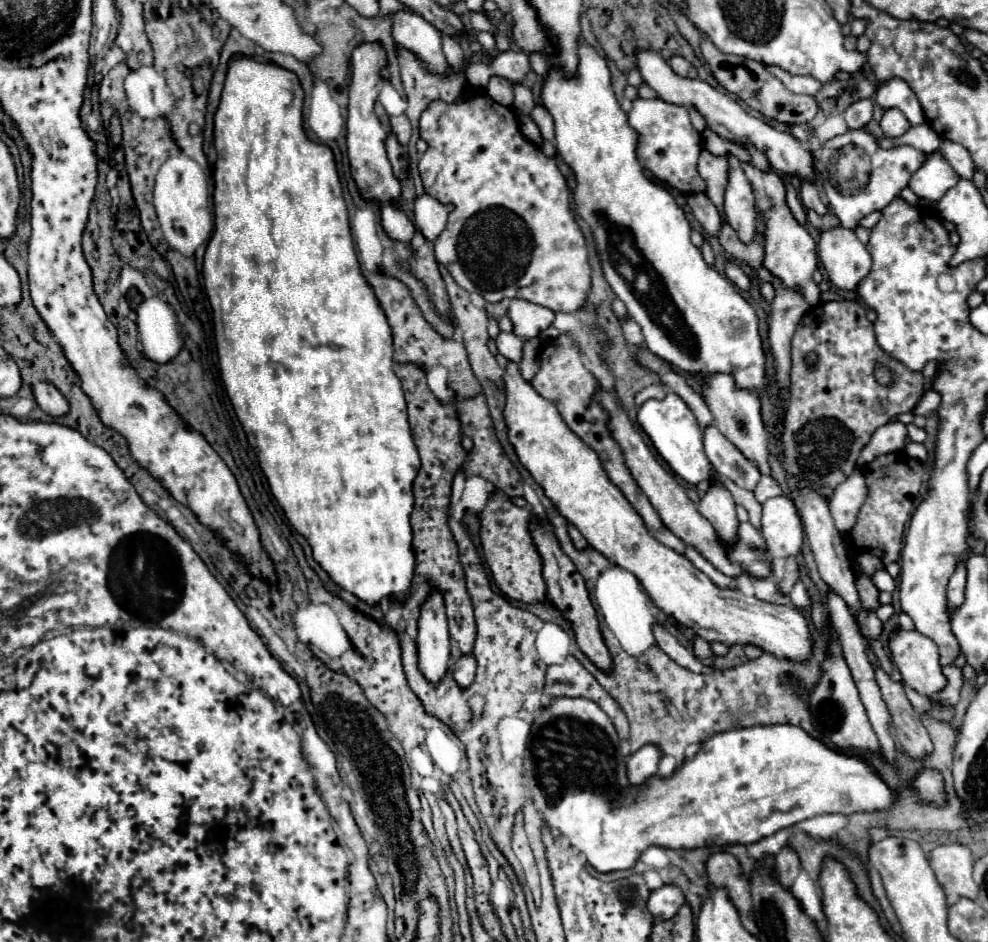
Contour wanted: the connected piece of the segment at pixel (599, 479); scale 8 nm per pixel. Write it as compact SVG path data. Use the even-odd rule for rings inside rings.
M508 361L506 369L504 369L504 393L506 393L504 421L508 427L508 439L514 447L520 463L528 469L528 473L534 477L534 481L544 487L546 497L558 507L558 511L572 525L576 525L576 529L586 537L590 547L600 551L610 563L616 563L628 571L632 571L632 575L636 575L636 579L644 585L646 593L650 595L650 599L654 601L654 605L658 609L662 609L666 615L674 617L676 623L682 623L682 625L694 629L696 635L706 639L708 643L712 643L712 641L722 641L728 645L752 643L752 645L762 647L768 653L774 653L776 657L788 657L788 659L796 659L796 661L802 661L810 655L812 641L810 641L808 625L806 625L806 619L798 611L794 611L792 607L786 607L786 605L766 603L756 597L746 597L738 589L720 591L720 587L716 587L702 571L696 571L696 567L692 567L692 563L688 563L688 559L684 555L680 555L680 553L672 551L670 547L664 547L662 543L652 539L652 535L644 527L644 521L640 519L640 515L626 501L622 491L608 479L596 451L592 447L588 447L566 425L566 421L562 419L562 415L558 413L558 409L552 401L548 401L540 393L536 393L536 389L520 375L520 367L514 361Z

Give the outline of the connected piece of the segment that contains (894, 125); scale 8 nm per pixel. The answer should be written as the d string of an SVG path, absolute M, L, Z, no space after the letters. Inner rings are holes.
M888 109L880 119L880 127L886 137L900 137L910 129L910 123L898 109Z

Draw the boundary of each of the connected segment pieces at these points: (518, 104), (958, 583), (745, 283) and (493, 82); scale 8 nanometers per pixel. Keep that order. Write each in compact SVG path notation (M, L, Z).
M514 85L514 107L522 115L530 115L534 109L534 97L532 97L530 89L526 89L524 85Z
M960 559L956 563L956 571L948 581L948 591L946 591L950 615L964 603L964 587L966 587L966 567L964 567L964 561Z
M728 263L726 265L726 277L742 291L750 291L752 289L752 277L748 273L744 273L738 265L734 263Z
M494 75L490 79L490 83L488 83L488 95L492 95L492 99L496 99L498 103L512 105L512 85L506 79L498 77L498 75Z

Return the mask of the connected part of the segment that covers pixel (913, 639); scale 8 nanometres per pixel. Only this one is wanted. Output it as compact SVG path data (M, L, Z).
M898 627L888 637L888 649L890 649L890 655L892 655L892 663L902 673L902 679L904 679L906 685L910 685L920 695L926 695L926 697L932 697L940 689L944 689L946 679L944 679L942 667L938 663L938 647L936 647L936 643L932 639L928 639L926 635L914 631L914 629L906 631L906 629Z

